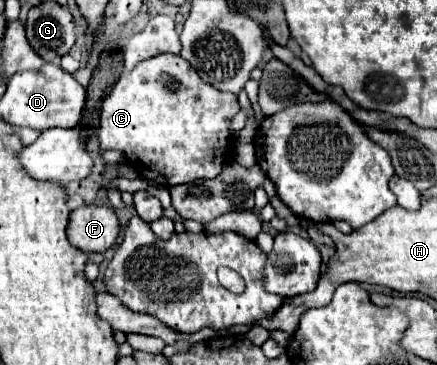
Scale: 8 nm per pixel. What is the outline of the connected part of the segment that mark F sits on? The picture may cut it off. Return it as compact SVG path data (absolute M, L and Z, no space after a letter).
M81 206L71 212L67 224L67 238L75 248L83 252L109 250L119 234L119 222L113 208L105 206Z

